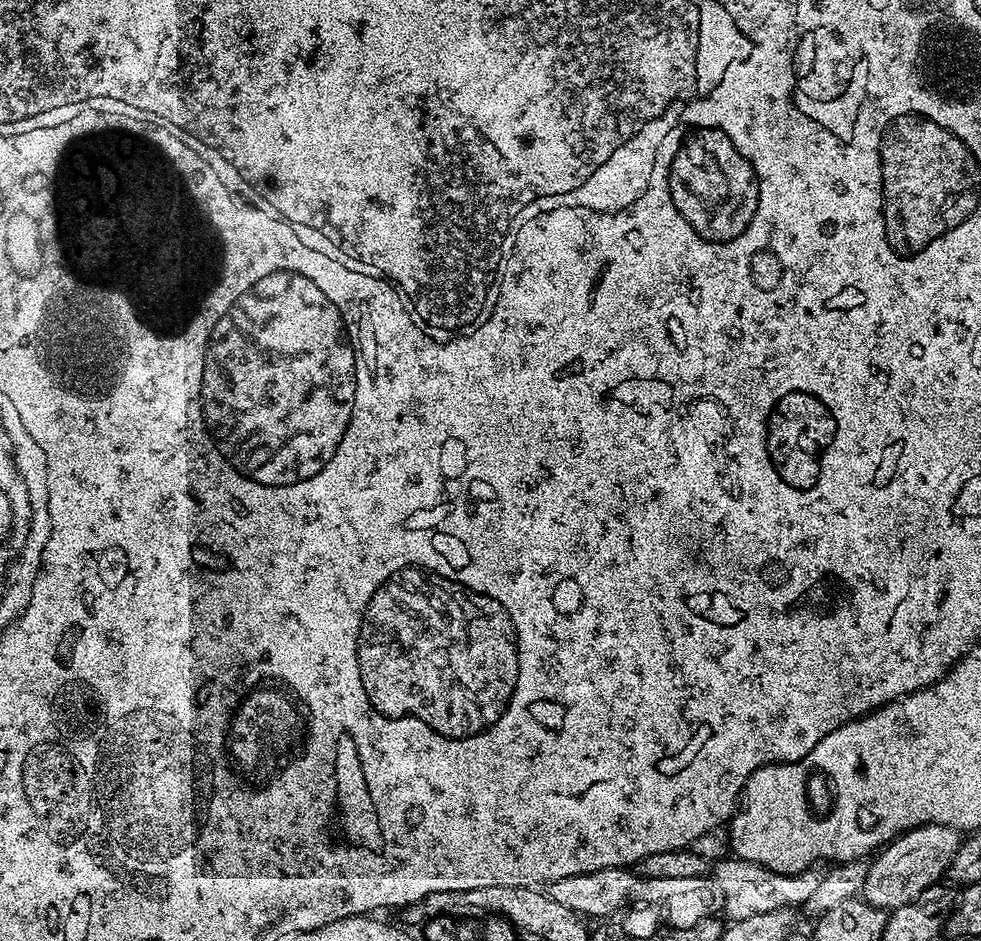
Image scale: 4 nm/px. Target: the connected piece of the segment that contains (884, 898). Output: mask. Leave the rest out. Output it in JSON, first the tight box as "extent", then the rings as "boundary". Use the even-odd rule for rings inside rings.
{"extent":[862,824,961,910],"boundary":[[[924,824],[896,837],[869,863],[862,891],[863,903],[872,908],[891,910],[919,900],[927,893],[930,885],[937,883],[947,873],[961,841],[961,833],[941,824]]]}

